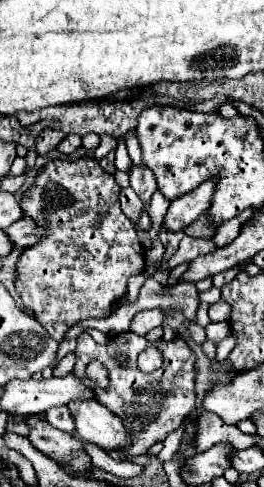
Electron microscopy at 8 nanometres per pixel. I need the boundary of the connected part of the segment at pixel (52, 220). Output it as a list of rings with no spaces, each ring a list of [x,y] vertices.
[[[83,157],[79,161],[49,161],[35,177],[35,183],[33,187],[25,193],[23,201],[21,201],[21,209],[25,215],[33,217],[37,221],[39,227],[45,227],[49,229],[49,235],[45,235],[39,243],[35,243],[33,247],[25,249],[25,253],[19,257],[19,263],[17,263],[17,291],[23,299],[23,305],[33,309],[33,315],[37,317],[37,321],[49,331],[49,335],[55,339],[55,341],[63,341],[65,339],[65,333],[69,327],[73,327],[75,323],[83,321],[83,319],[91,319],[91,317],[109,317],[111,315],[111,305],[115,303],[115,299],[119,299],[125,291],[127,291],[127,279],[131,275],[139,275],[143,269],[145,269],[145,249],[137,237],[137,231],[135,227],[131,225],[131,221],[123,215],[121,207],[119,207],[119,193],[121,193],[121,187],[117,185],[115,177],[109,175],[107,171],[101,169],[101,165],[95,161],[95,159],[89,159],[89,157]]]

